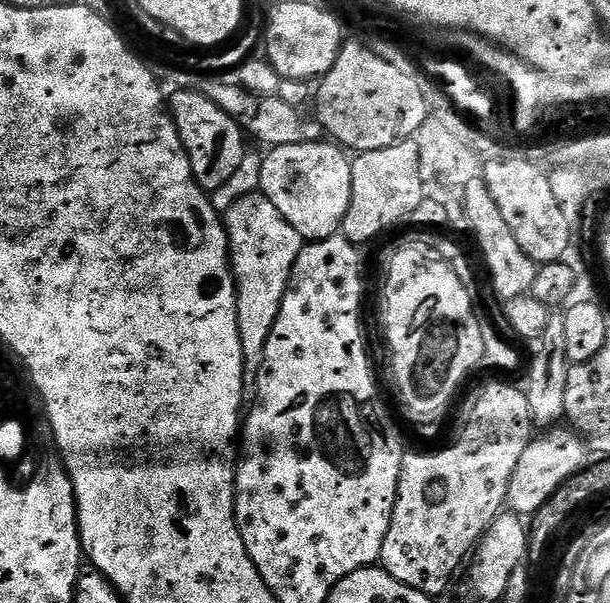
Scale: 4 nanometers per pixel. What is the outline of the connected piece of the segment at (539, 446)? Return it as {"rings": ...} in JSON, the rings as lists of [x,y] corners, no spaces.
{"rings":[[[550,429],[542,436],[539,434],[531,438],[528,449],[524,449],[524,457],[520,457],[520,465],[516,465],[516,473],[512,473],[506,501],[509,510],[519,517],[532,517],[542,508],[544,501],[560,489],[560,485],[567,483],[577,471],[584,470],[591,462],[591,448],[577,431],[558,430],[562,429]]]}

